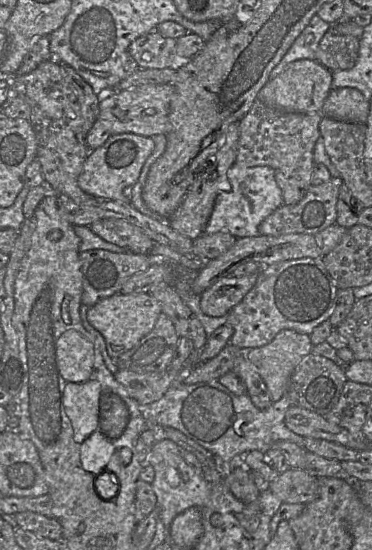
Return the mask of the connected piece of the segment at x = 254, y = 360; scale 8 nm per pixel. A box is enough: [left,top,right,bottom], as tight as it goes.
[246,330,313,402]

